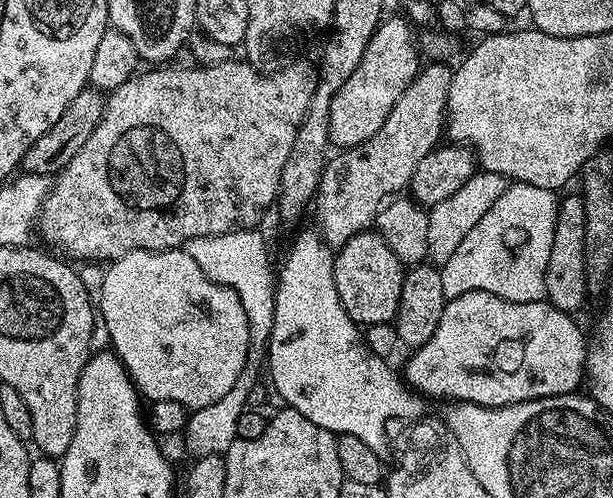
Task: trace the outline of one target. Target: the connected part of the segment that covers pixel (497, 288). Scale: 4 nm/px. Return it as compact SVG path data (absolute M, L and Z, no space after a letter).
M514 182L505 193L493 205L487 213L483 214L479 223L463 238L463 243L459 245L455 253L452 253L450 259L440 264L441 276L443 277L443 293L446 300L459 297L463 293L471 293L472 291L482 291L483 293L495 293L495 297L503 297L507 301L519 301L520 303L536 303L540 302L545 296L545 283L547 273L547 261L551 257L551 241L555 233L555 225L557 224L557 204L558 196L547 189L539 189L535 185L527 185L526 183Z

